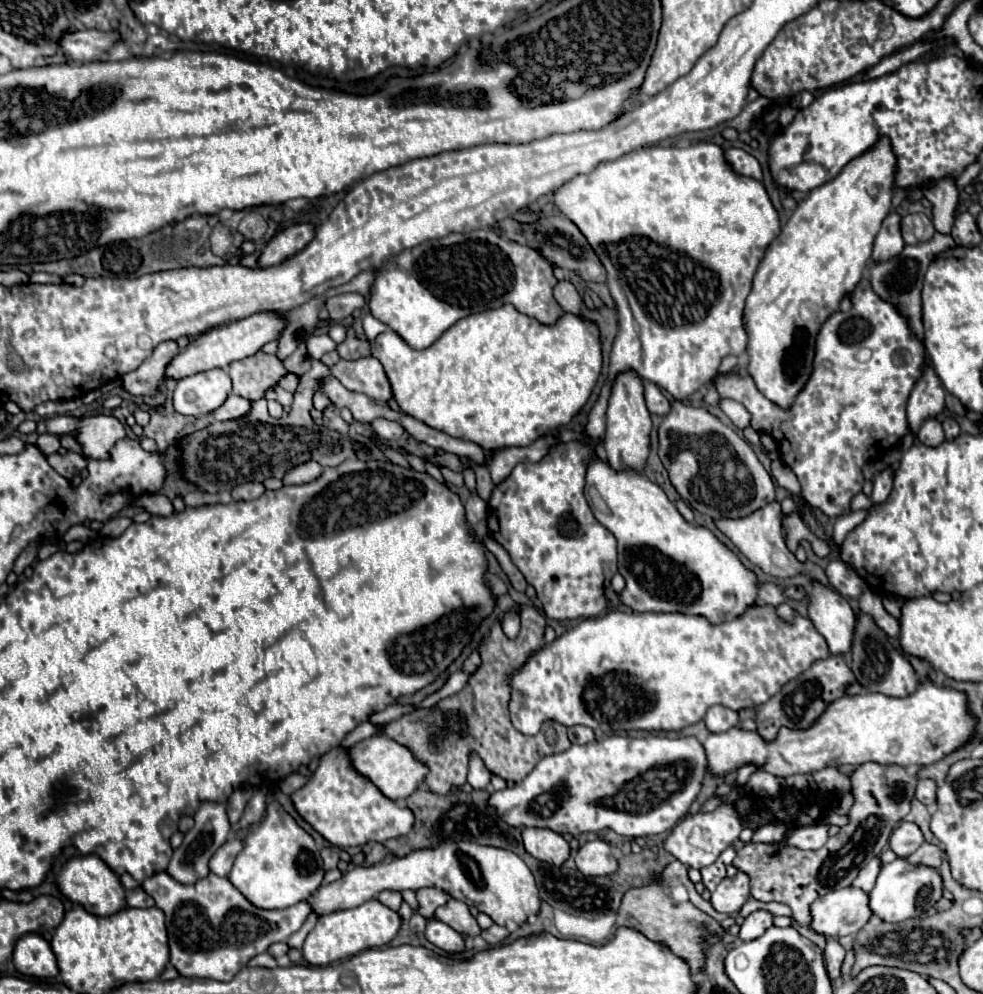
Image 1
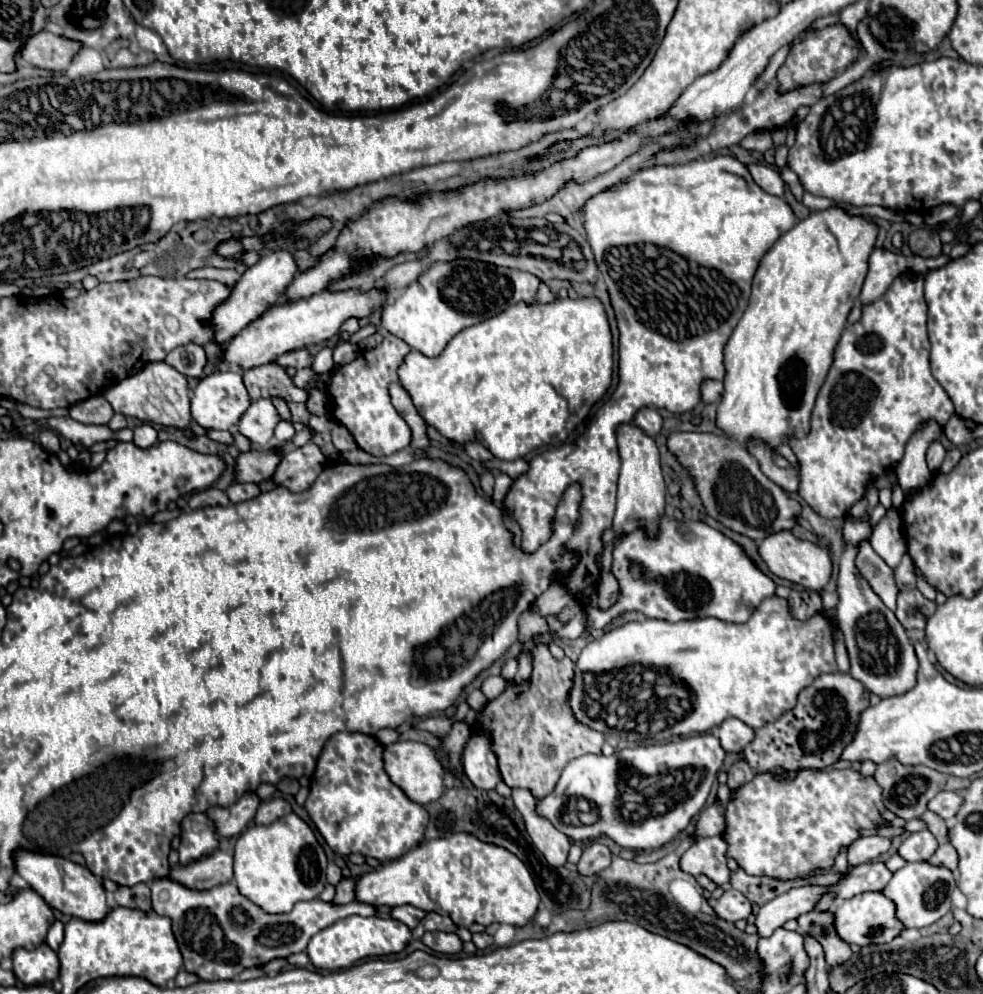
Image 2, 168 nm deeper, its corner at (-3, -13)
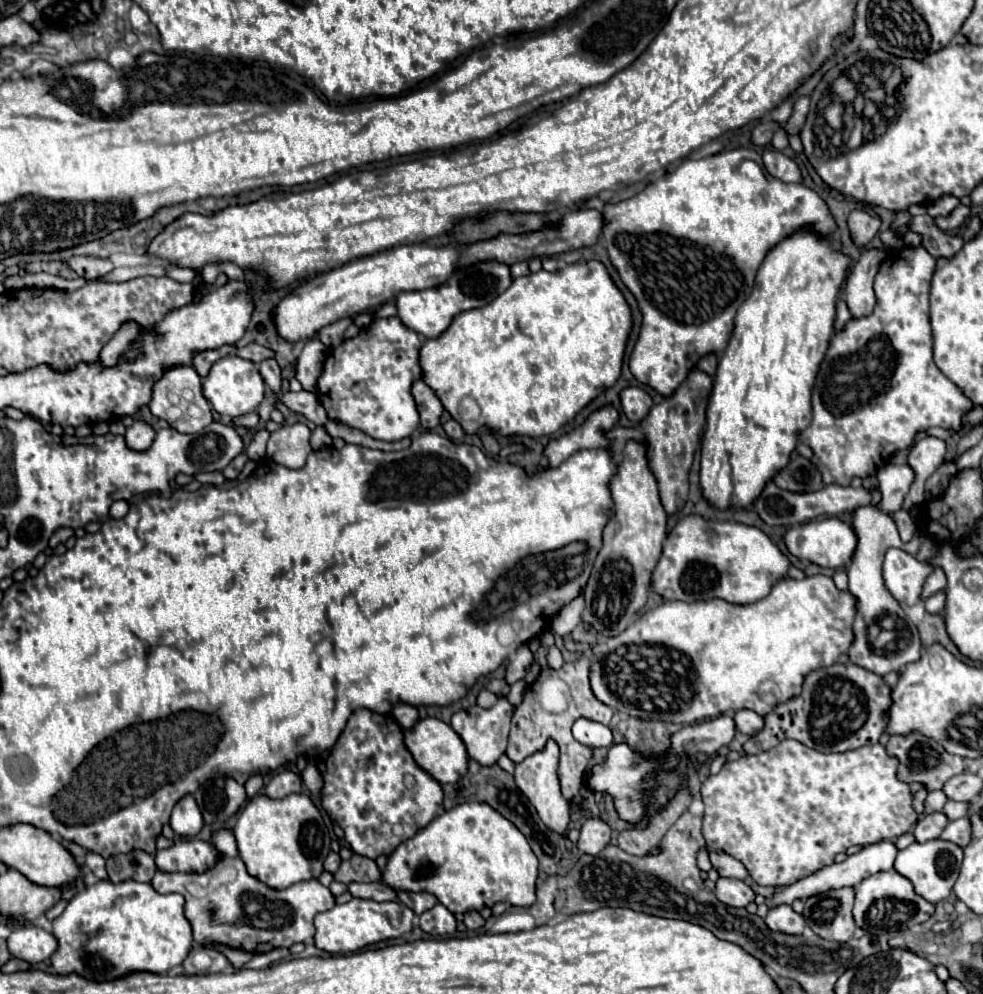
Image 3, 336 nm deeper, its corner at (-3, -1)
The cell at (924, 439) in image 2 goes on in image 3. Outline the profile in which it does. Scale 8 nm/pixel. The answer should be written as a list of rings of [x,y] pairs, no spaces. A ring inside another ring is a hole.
[[[886,464],[876,472],[876,480],[882,490],[882,502],[878,506],[862,506],[860,510],[854,510],[854,520],[852,526],[858,536],[858,548],[854,552],[854,558],[848,568],[848,590],[858,598],[858,614],[854,618],[854,642],[848,650],[850,662],[856,666],[862,666],[874,674],[888,674],[892,670],[902,670],[908,662],[916,662],[920,658],[920,636],[914,626],[914,622],[906,616],[904,608],[888,594],[888,588],[884,586],[882,578],[882,562],[884,554],[888,548],[901,548],[909,554],[915,556],[919,550],[922,530],[918,530],[917,535],[909,543],[902,542],[896,530],[894,520],[890,518],[890,512],[902,508],[902,500],[908,494],[912,486],[912,470],[908,466],[896,466],[896,464]]]

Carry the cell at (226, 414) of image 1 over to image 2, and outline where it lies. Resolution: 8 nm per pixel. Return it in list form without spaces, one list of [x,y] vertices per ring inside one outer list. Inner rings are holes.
[[[256,400],[238,420],[238,432],[246,436],[254,446],[264,446],[272,440],[274,428],[280,422],[276,408],[268,400]]]

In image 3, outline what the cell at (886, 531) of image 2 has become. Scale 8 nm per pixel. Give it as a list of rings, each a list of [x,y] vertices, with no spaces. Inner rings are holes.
[[[892,548],[884,558],[884,582],[890,594],[902,606],[914,606],[920,600],[922,586],[932,568],[924,562],[918,562],[914,556],[904,550]]]

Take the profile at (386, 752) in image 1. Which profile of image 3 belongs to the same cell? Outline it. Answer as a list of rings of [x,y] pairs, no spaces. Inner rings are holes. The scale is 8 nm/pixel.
[[[424,718],[414,728],[404,732],[406,746],[416,758],[416,764],[424,770],[428,770],[440,784],[454,784],[458,778],[462,778],[468,772],[468,752],[464,746],[464,740],[452,730],[450,724],[438,720],[438,718]]]

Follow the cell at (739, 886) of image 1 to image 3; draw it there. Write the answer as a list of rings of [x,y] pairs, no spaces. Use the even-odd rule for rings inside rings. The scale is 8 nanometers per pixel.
[[[718,878],[714,894],[720,902],[734,906],[734,908],[744,908],[750,902],[754,902],[752,888],[746,882],[736,880],[736,878]]]

